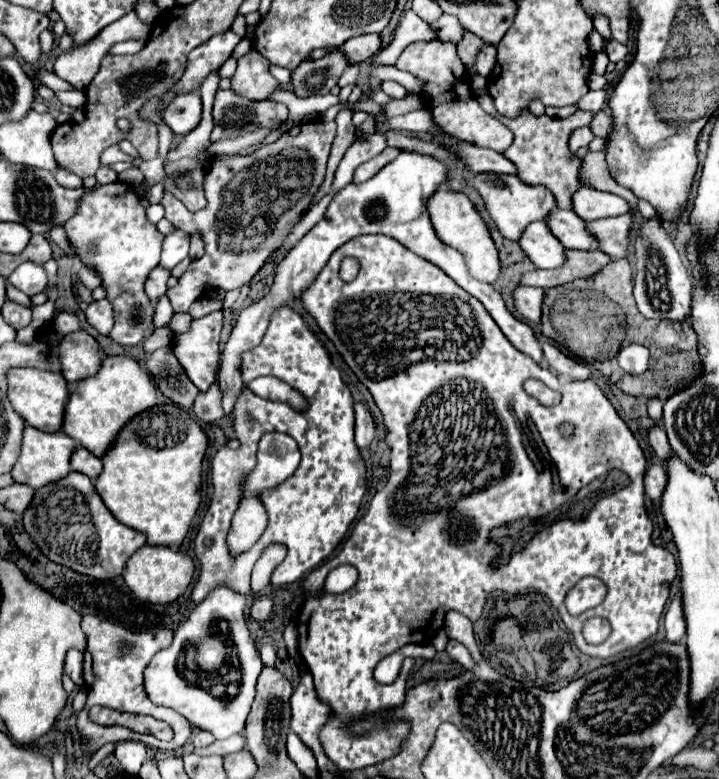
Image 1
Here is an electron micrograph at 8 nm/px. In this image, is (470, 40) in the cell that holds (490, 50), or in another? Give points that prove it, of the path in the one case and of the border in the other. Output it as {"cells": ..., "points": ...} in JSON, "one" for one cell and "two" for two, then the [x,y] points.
{"cells":"two","points":[[475,75],[475,70],[473,70],[473,64],[476,55],[478,54],[478,49],[480,49],[483,42]]}

